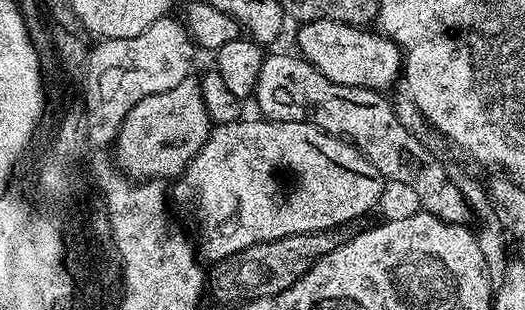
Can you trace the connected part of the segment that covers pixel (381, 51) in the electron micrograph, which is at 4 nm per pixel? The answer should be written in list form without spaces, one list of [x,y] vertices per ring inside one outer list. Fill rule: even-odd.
[[[306,21],[296,33],[296,45],[299,56],[309,61],[326,79],[342,83],[346,87],[366,87],[377,91],[388,91],[395,81],[402,77],[402,54],[383,32],[370,33],[366,27],[343,25],[341,21]]]

